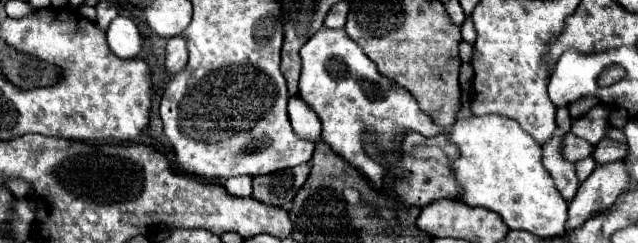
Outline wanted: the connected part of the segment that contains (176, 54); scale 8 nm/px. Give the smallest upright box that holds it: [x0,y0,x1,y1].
[166,36,188,76]

